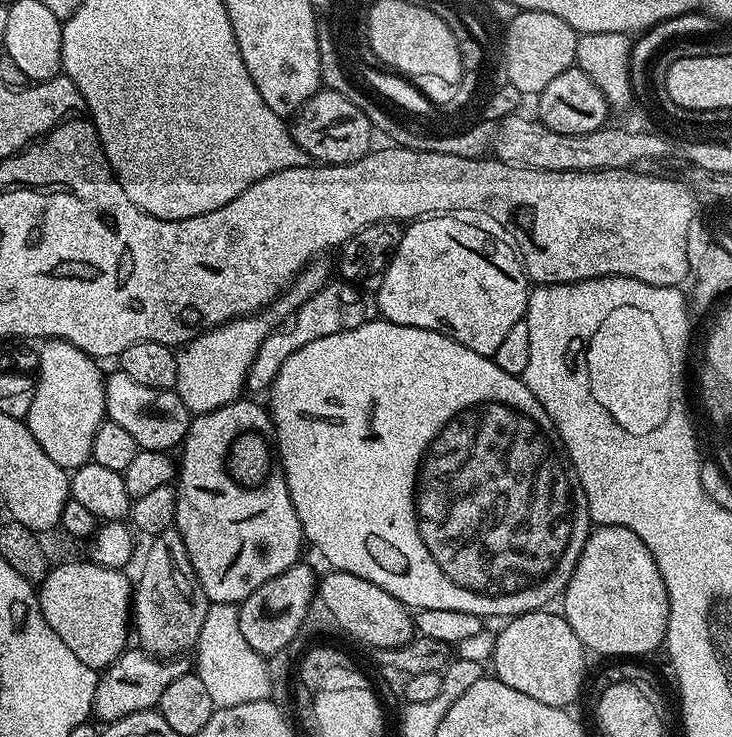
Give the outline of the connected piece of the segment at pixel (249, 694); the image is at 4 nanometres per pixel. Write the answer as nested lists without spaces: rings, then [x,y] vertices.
[[[209,603],[206,622],[202,622],[202,634],[194,649],[194,672],[202,678],[202,686],[210,693],[216,708],[242,706],[246,702],[269,699],[271,694],[268,661],[253,650],[238,626],[239,607],[235,604]]]

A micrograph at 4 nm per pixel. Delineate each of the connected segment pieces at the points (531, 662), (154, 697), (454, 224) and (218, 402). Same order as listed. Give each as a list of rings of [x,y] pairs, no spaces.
[[[541,610],[523,612],[507,621],[504,629],[496,632],[496,645],[490,661],[495,679],[546,702],[546,706],[568,708],[580,696],[580,687],[584,684],[584,656],[586,649],[583,642],[574,634],[559,611]]]
[[[139,646],[132,647],[121,652],[115,662],[99,673],[91,709],[97,721],[121,720],[135,712],[155,709],[162,698],[162,690],[166,690],[174,678],[189,675],[190,664],[184,658],[161,658],[150,655]]]
[[[437,214],[434,216],[426,216],[419,220],[413,220],[404,228],[404,233],[398,242],[398,246],[394,250],[392,260],[379,277],[378,283],[380,283],[380,289],[375,289],[374,292],[376,307],[379,315],[390,322],[401,324],[402,326],[414,326],[422,330],[434,330],[444,336],[449,336],[458,342],[462,342],[462,346],[466,346],[478,354],[495,357],[499,344],[506,338],[506,333],[508,333],[519,320],[525,319],[528,311],[530,281],[528,279],[528,273],[524,270],[524,265],[518,255],[517,249],[513,247],[511,243],[505,241],[505,243],[500,242],[496,244],[495,240],[486,231],[478,228],[474,224],[466,224],[462,220],[465,219],[452,214]]]
[[[264,314],[241,316],[238,320],[230,320],[227,324],[220,324],[209,332],[195,336],[176,352],[178,378],[174,390],[182,398],[189,413],[213,412],[241,399],[248,370],[273,327],[273,321],[268,321]]]

